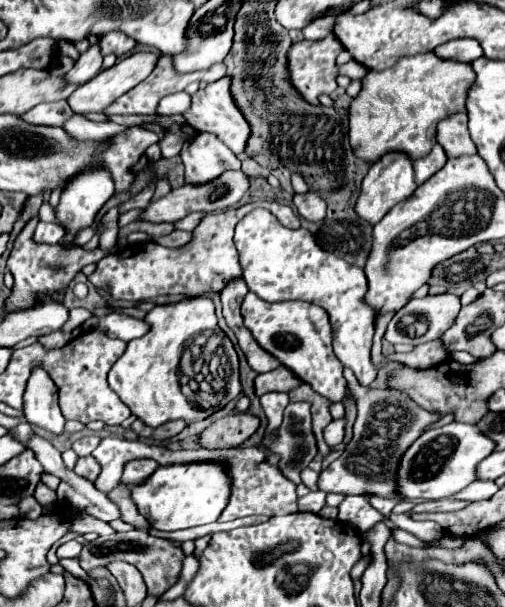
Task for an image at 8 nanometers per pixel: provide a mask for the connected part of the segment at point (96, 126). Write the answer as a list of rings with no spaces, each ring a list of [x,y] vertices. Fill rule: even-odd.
[[[74,114],[70,120],[64,122],[62,126],[66,134],[76,140],[76,142],[96,142],[102,138],[108,138],[108,134],[120,134],[128,127],[119,124],[104,124],[104,122],[92,122],[80,114]]]

